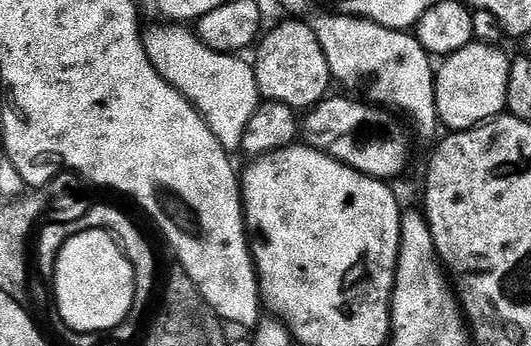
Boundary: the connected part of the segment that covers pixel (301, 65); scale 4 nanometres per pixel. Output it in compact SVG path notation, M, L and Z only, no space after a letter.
M300 18L284 19L288 20L263 33L255 49L256 85L264 100L282 102L297 110L311 110L321 103L320 99L327 94L328 87L333 87L330 66L326 62L326 54L322 54L322 46L318 46L311 23Z

